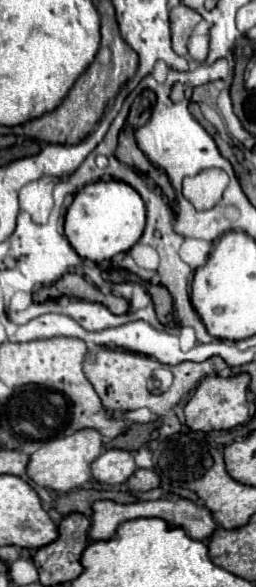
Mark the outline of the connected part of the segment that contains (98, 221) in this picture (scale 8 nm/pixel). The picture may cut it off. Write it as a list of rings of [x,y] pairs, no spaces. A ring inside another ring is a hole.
[[[96,181],[82,187],[66,211],[64,233],[82,259],[102,263],[118,253],[130,251],[140,239],[146,223],[146,207],[136,189],[124,181]]]

